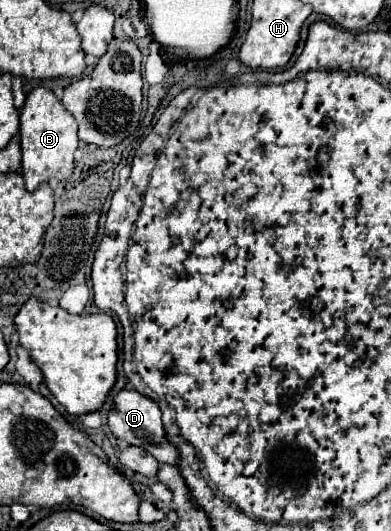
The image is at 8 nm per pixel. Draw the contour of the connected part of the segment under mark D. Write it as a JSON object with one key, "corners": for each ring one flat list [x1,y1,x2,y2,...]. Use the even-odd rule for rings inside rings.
{"corners":[[123,388,123,390,117,392,117,396,113,398,113,402,115,402,115,406,107,414,107,424,109,424,109,430,113,432,115,438,125,440,127,444,135,444,135,446,145,448,161,464,177,464,177,450,175,450,175,446,171,446,167,442,167,438,163,442,161,410,159,410,159,406,153,400,149,400,147,396,143,396,143,394,135,392,135,390]]}

